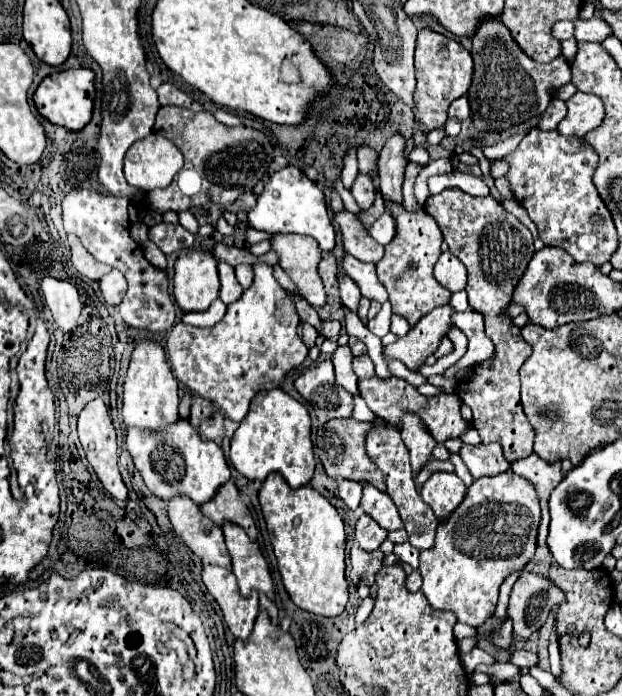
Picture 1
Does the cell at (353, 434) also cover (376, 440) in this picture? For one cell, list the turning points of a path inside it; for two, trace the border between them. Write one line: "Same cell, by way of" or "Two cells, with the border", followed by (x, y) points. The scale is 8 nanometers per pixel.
Two cells, with the border (371, 423), (371, 429), (368, 429), (367, 435), (364, 437), (366, 451), (369, 458), (375, 462), (383, 473), (386, 491)

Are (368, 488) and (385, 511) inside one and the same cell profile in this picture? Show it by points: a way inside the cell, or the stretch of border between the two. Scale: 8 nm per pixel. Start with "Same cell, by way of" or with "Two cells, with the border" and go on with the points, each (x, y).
Same cell, by way of (383, 502)

